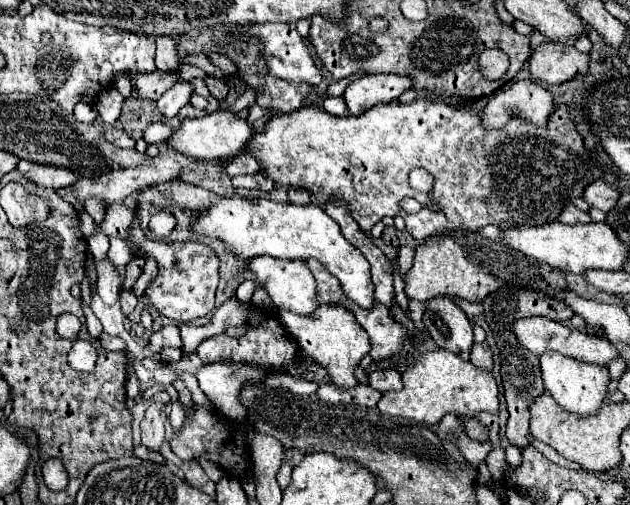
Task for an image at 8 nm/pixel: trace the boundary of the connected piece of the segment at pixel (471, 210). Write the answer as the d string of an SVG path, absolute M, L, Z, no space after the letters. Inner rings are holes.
M417 98L411 104L389 102L363 112L361 116L343 118L331 116L317 106L309 106L291 114L273 116L263 132L253 132L243 152L255 158L261 164L263 174L277 186L305 188L313 194L319 206L327 204L331 198L345 198L349 212L363 232L369 232L385 216L405 216L407 232L417 240L439 236L451 228L479 230L487 224L499 222L519 222L529 226L553 222L565 204L581 196L585 186L601 176L601 170L595 168L581 136L575 132L565 106L559 106L543 128L523 122L523 118L513 118L503 130L483 130L479 112L477 104L473 110L469 102L463 106L449 106L427 98ZM413 168L425 168L433 176L431 192L417 192L409 186L409 172ZM405 196L415 198L421 204L417 214L409 216L401 210L399 202Z

